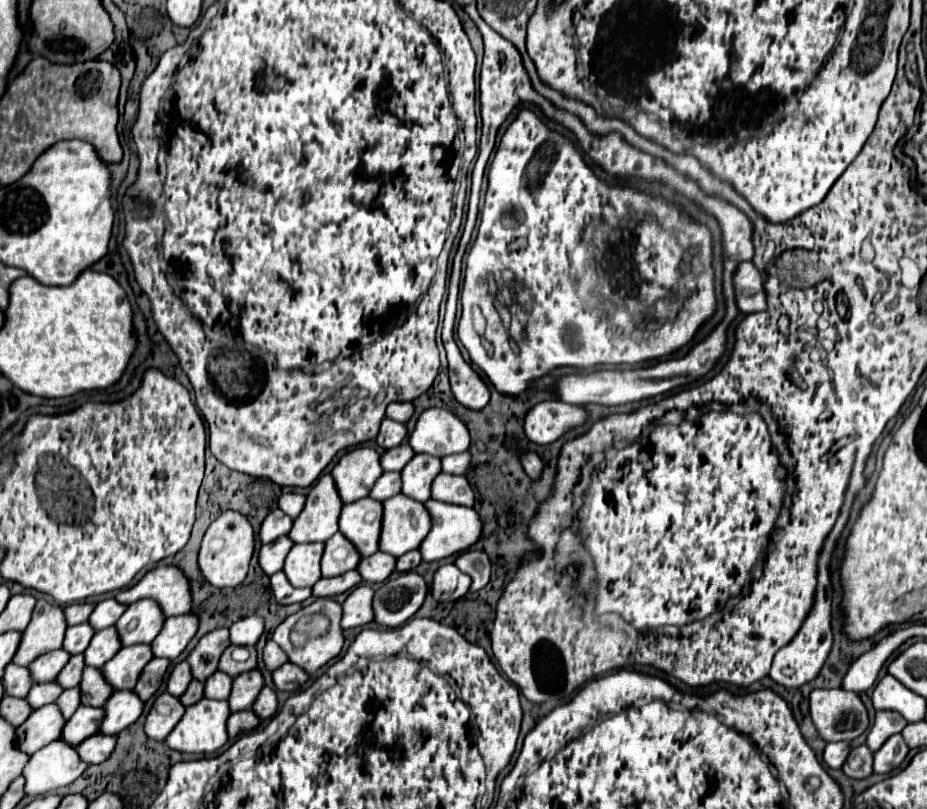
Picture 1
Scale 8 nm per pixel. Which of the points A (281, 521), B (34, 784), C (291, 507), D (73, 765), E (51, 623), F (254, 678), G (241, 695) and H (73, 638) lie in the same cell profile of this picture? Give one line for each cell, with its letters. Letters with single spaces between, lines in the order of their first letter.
A
B D
C
E
F G
H

